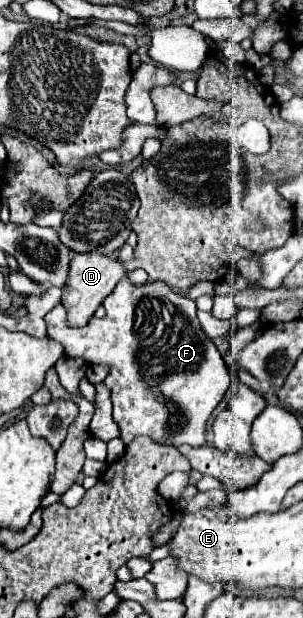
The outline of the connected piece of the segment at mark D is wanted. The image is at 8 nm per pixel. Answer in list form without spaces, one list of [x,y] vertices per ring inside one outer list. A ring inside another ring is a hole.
[[[78,252],[74,254],[70,262],[70,284],[64,288],[62,304],[68,310],[68,322],[70,326],[82,326],[86,320],[96,312],[98,304],[114,290],[114,286],[128,276],[126,268],[120,264],[116,252],[110,256],[104,256],[102,252]]]

